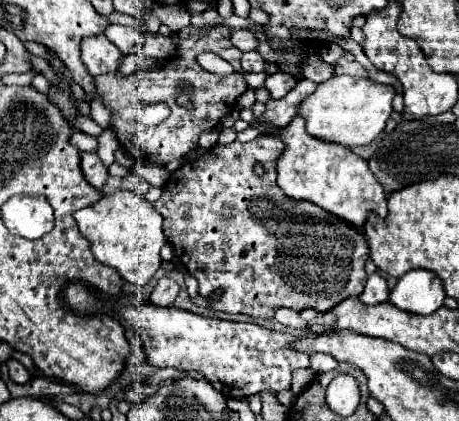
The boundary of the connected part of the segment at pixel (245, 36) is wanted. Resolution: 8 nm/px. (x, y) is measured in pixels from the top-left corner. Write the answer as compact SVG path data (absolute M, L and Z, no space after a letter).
M233 30L231 32L231 42L233 42L233 46L237 46L243 52L255 50L259 46L259 40L251 30Z

